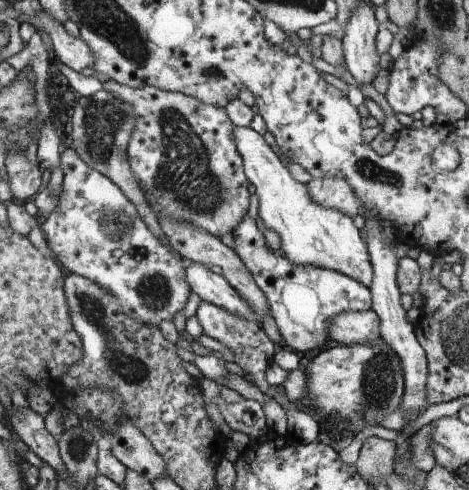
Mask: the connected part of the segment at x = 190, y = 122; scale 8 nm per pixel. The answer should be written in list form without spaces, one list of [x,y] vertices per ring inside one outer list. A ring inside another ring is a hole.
[[[105,81],[104,88],[133,107],[135,128],[128,144],[128,161],[145,194],[146,202],[156,214],[190,222],[212,235],[231,233],[245,220],[249,208],[249,181],[243,172],[243,158],[239,154],[233,134],[234,124],[223,107],[177,91],[166,91],[154,86],[133,88],[115,81]]]

